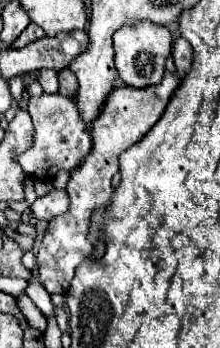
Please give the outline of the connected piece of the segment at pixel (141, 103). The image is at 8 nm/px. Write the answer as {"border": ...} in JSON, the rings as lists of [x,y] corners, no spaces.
{"border":[[[166,72],[162,82],[156,86],[148,86],[144,90],[136,90],[130,86],[122,86],[112,90],[100,120],[94,122],[92,126],[92,152],[84,158],[84,162],[72,170],[70,182],[66,186],[66,192],[70,196],[70,208],[52,218],[42,246],[36,254],[36,262],[38,262],[38,278],[40,284],[50,292],[66,292],[70,288],[70,280],[74,276],[74,270],[78,264],[82,264],[86,258],[98,258],[104,252],[104,244],[100,244],[96,250],[94,246],[86,240],[88,234],[88,226],[90,226],[90,216],[96,208],[104,208],[108,206],[110,198],[112,198],[112,176],[120,170],[118,164],[118,156],[128,150],[130,146],[134,146],[136,142],[140,142],[148,130],[162,118],[172,94],[176,92],[176,88],[180,86],[180,78],[176,74]]]}

